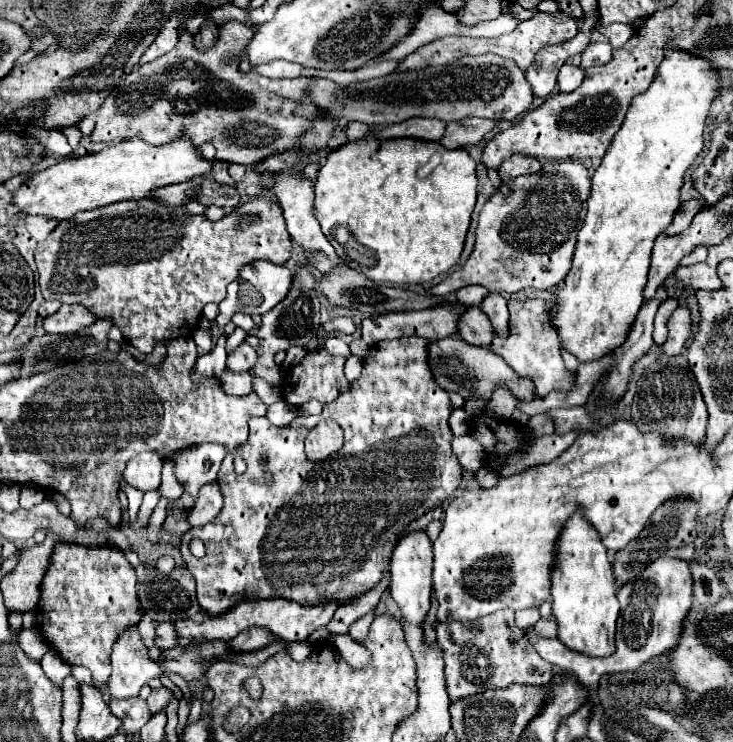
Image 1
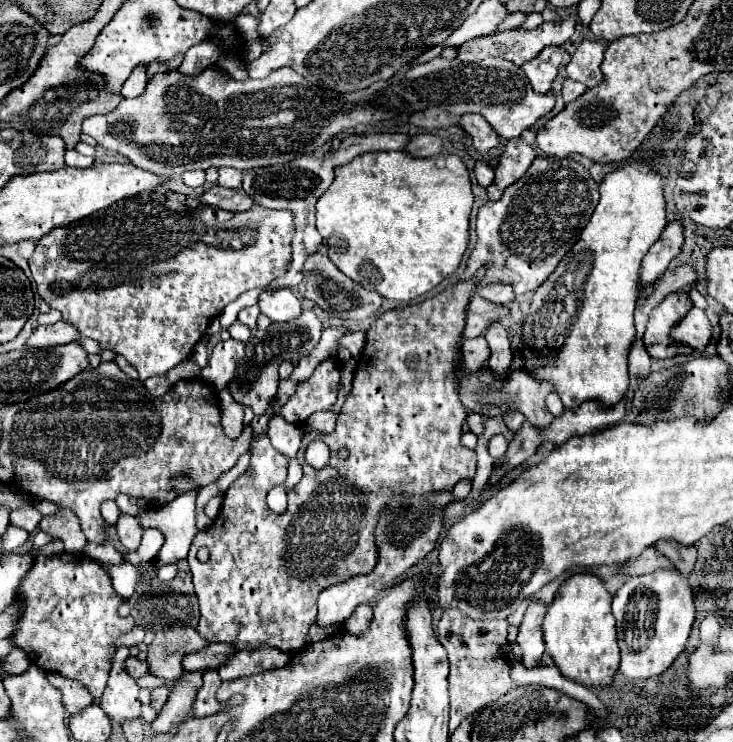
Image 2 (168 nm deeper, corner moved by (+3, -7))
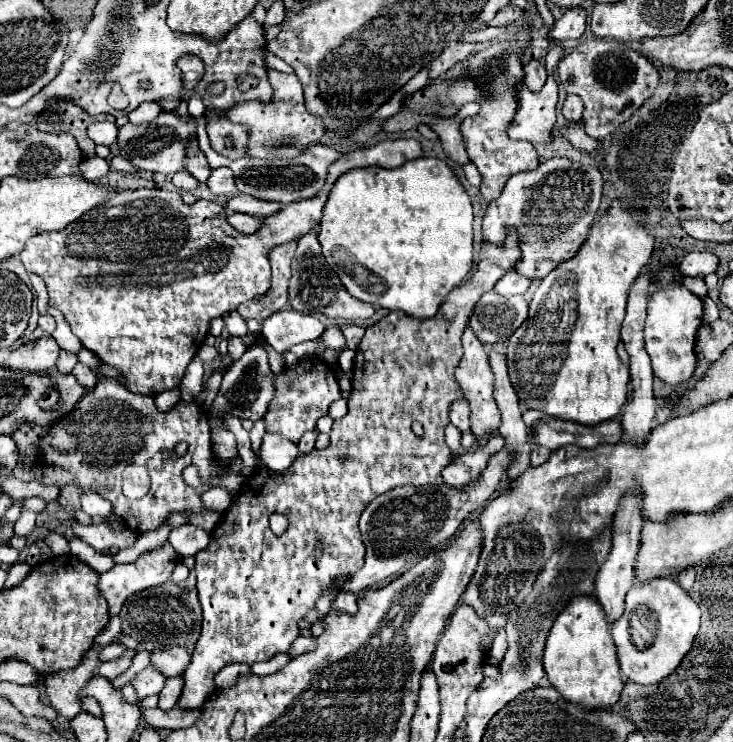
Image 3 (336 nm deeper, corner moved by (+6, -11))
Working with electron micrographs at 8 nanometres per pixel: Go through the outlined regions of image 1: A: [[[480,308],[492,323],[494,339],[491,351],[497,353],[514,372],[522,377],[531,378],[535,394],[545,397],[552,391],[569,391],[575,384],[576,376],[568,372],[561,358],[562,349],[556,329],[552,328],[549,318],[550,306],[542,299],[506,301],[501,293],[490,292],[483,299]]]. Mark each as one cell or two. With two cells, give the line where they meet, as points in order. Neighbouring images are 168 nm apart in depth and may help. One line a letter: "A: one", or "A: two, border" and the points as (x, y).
A: two, border (508, 301), (508, 334), (504, 337), (494, 336)

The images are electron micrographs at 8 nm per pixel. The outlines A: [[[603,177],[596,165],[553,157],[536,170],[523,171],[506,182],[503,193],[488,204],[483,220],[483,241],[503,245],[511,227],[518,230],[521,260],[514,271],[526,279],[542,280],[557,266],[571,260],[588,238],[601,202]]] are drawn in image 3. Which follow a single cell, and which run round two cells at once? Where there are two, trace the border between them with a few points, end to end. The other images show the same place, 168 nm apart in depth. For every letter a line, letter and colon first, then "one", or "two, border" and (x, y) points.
A: one

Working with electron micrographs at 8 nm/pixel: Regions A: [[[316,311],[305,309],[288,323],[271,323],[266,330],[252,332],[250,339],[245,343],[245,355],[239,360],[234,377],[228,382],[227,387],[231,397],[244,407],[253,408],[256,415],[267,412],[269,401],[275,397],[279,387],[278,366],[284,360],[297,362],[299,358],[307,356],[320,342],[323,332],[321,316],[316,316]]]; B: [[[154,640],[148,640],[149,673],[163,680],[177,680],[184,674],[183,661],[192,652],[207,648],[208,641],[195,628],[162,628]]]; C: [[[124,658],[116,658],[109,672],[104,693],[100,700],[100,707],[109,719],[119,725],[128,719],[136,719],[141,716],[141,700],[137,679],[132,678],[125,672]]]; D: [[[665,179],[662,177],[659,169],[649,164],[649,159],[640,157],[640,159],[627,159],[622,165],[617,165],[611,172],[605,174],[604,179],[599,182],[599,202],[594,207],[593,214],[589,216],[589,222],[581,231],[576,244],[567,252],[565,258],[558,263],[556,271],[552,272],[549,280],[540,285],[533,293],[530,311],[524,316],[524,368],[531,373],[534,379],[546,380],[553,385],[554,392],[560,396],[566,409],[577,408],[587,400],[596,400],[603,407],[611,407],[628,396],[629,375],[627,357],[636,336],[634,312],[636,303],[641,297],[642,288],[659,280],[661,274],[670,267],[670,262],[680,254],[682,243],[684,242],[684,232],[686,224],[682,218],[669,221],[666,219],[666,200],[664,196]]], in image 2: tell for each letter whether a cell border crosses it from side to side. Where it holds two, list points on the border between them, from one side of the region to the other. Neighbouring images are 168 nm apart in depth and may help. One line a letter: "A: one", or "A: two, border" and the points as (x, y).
A: one
B: one
C: one
D: two, border (668, 220), (657, 239), (642, 258), (639, 270), (640, 285), (642, 287)

